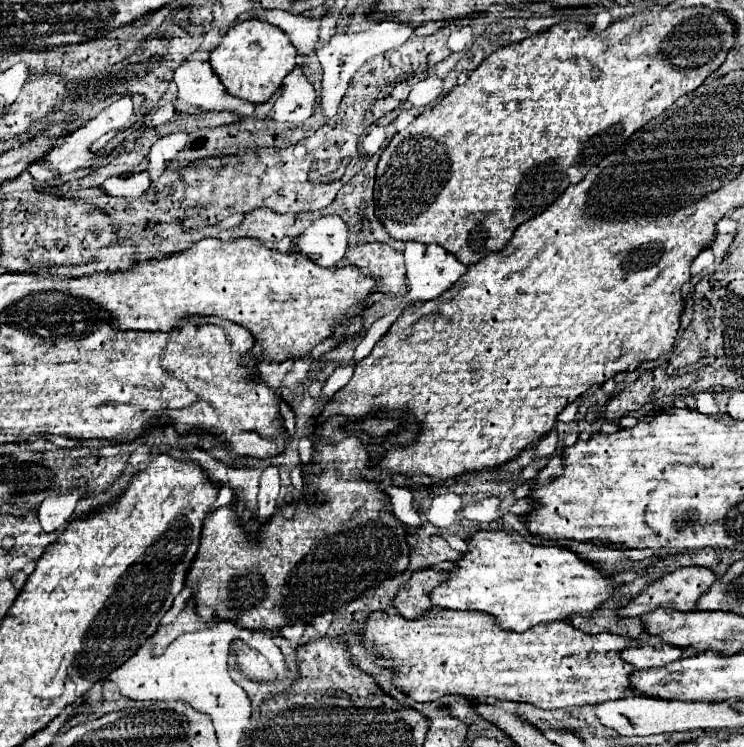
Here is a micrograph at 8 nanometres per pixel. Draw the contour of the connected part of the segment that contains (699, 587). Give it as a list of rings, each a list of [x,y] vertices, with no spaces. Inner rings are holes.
[[[680,567],[674,573],[668,573],[662,579],[658,579],[656,583],[652,583],[636,599],[626,603],[626,607],[622,607],[618,611],[618,615],[636,617],[636,615],[644,615],[644,613],[650,613],[654,609],[660,609],[660,607],[662,609],[676,609],[676,611],[694,611],[696,601],[702,597],[702,593],[706,593],[714,585],[714,581],[716,581],[716,573],[712,569],[706,569],[706,567]]]

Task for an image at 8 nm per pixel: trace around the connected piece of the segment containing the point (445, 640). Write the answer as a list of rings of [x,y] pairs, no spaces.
[[[432,609],[420,619],[404,619],[396,613],[372,613],[364,627],[364,643],[376,647],[384,659],[394,661],[396,687],[416,701],[434,701],[442,695],[454,693],[474,699],[506,699],[518,703],[530,703],[540,709],[582,707],[598,705],[608,699],[620,699],[632,695],[630,665],[620,657],[628,643],[636,643],[632,637],[614,633],[582,633],[566,621],[554,621],[548,625],[536,625],[526,633],[512,633],[500,629],[486,613],[464,613],[450,609]]]

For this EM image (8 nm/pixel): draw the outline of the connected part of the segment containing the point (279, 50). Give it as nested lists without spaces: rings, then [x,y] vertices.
[[[248,19],[224,35],[222,43],[210,53],[210,65],[230,95],[250,103],[266,103],[280,89],[284,77],[296,67],[296,55],[294,45],[282,29],[266,21]]]

